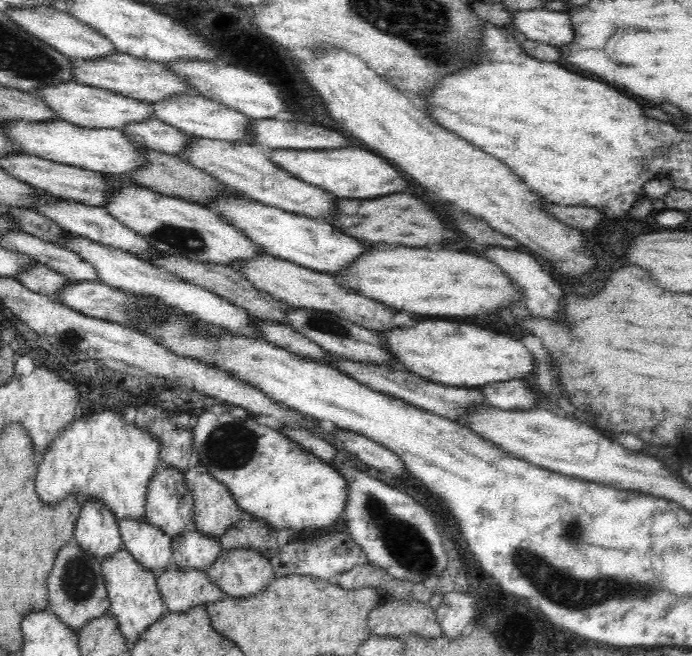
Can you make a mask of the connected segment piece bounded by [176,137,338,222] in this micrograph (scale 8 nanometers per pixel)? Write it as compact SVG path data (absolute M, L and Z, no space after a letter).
M191 137L176 156L182 161L191 163L196 169L207 171L216 181L231 187L233 191L238 191L238 194L266 206L325 222L335 216L335 205L338 204L335 195L328 194L320 187L310 186L288 174L288 171L280 169L268 158L268 150L260 145L252 145L245 141L213 141L208 138Z

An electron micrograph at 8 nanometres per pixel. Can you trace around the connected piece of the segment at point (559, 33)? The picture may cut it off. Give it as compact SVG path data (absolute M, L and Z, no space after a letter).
M534 9L510 11L512 34L517 31L527 40L544 42L553 47L568 45L574 41L574 27L570 13L551 11L547 9Z

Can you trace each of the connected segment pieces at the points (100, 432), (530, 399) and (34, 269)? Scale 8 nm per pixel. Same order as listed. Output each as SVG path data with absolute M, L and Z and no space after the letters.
M102 410L90 416L84 416L71 422L38 461L35 478L36 494L42 502L60 502L70 495L75 495L80 504L85 500L100 500L107 506L118 523L122 519L144 519L147 503L148 485L153 474L161 466L159 462L160 443L147 431L140 430L135 424L126 424L118 412Z
M520 380L496 382L476 389L483 394L487 406L496 406L502 410L528 410L538 404L538 394Z
M39 263L24 266L16 280L32 292L52 297L54 292L58 292L66 284L67 278Z

